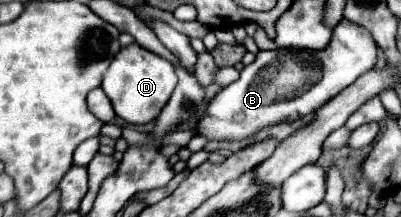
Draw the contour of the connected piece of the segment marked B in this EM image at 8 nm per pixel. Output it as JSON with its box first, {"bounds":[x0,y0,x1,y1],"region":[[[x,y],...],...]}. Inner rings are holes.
{"bounds":[193,18,377,142],"region":[[[343,18],[333,28],[333,38],[323,50],[285,48],[259,52],[255,62],[241,70],[239,80],[221,88],[213,96],[213,100],[207,104],[205,116],[197,120],[193,130],[209,140],[237,142],[257,134],[259,130],[285,122],[297,122],[329,102],[343,88],[351,86],[361,74],[369,72],[375,62],[377,46],[373,36],[365,28]]]}

